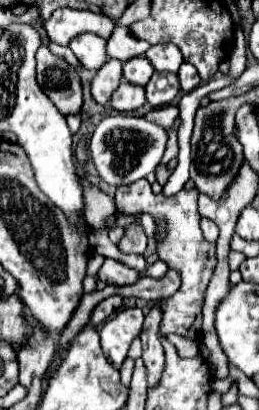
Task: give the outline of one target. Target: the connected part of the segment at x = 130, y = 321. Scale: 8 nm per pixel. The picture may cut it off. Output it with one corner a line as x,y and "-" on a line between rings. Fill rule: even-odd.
125,308
101,328
101,346
113,368
121,368
131,342
141,334
145,314
141,308

